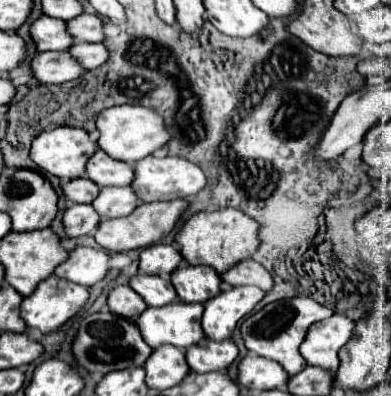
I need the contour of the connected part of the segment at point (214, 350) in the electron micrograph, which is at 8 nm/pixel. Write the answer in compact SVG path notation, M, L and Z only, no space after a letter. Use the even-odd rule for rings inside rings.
M203 338L199 344L187 348L187 364L193 372L227 370L237 356L239 350L231 340L213 342L209 338Z

